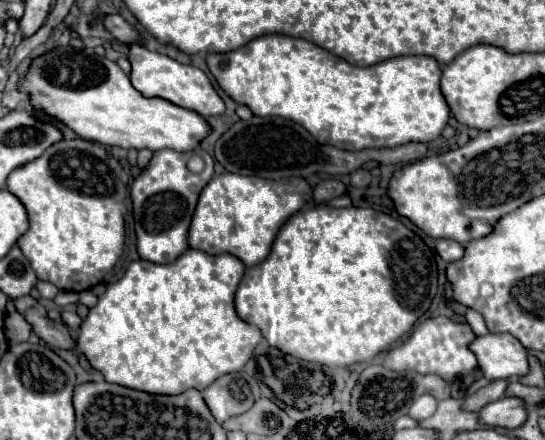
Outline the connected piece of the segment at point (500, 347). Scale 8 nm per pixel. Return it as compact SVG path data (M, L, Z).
M508 333L480 335L468 347L476 355L484 377L490 381L518 379L528 373L526 349Z

